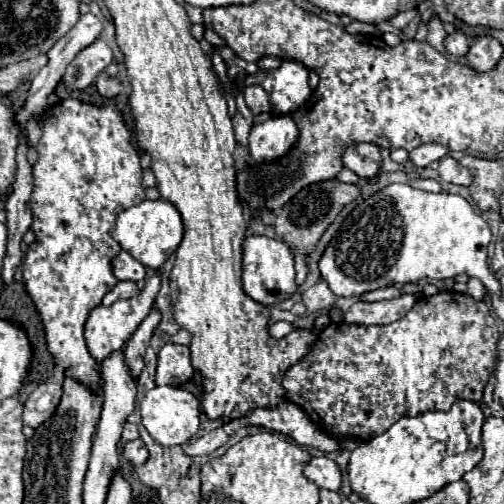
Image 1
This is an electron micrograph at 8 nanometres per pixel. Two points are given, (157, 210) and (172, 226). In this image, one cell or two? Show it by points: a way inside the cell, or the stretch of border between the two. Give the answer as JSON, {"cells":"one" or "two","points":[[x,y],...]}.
{"cells":"one","points":[[170,213]]}

